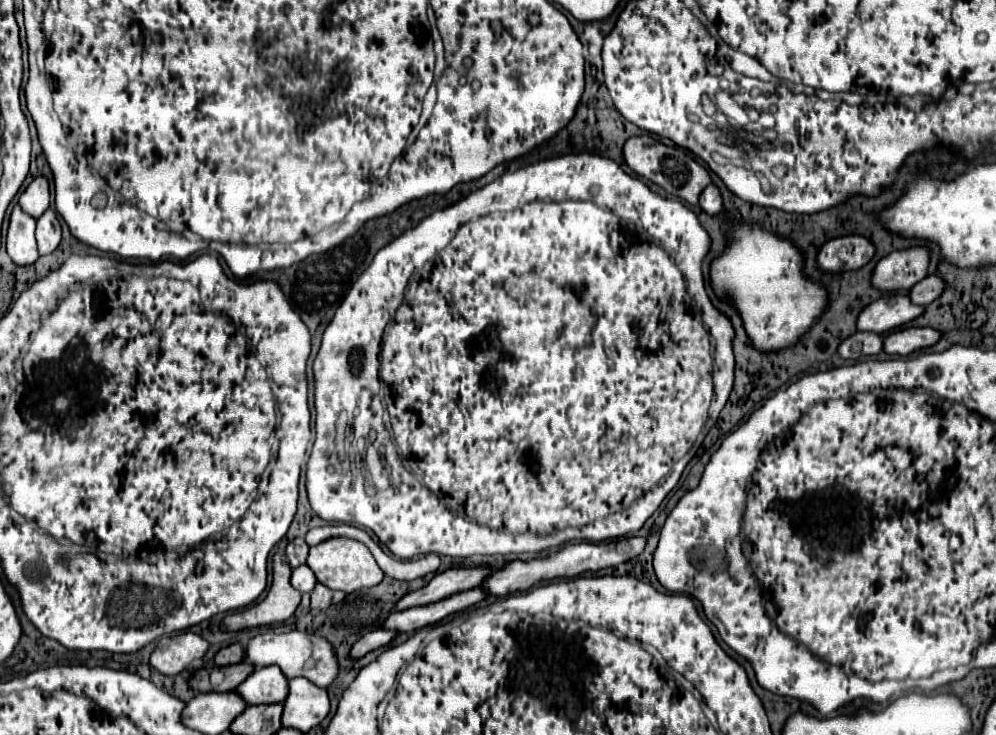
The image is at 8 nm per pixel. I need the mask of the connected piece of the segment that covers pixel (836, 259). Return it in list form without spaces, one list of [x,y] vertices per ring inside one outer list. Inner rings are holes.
[[[847,235],[825,243],[817,255],[823,271],[849,271],[867,265],[875,255],[875,245],[863,235]]]

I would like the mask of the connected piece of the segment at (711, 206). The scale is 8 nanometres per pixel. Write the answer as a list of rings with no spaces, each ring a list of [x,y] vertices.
[[[709,185],[703,193],[701,193],[701,201],[699,201],[701,209],[711,215],[711,217],[719,217],[725,213],[725,207],[723,207],[723,197],[719,193],[719,189],[715,185]]]

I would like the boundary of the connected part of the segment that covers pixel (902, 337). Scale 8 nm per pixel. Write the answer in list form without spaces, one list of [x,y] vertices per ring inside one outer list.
[[[909,327],[885,337],[885,353],[889,355],[911,355],[917,349],[935,345],[941,339],[941,333],[931,327]]]

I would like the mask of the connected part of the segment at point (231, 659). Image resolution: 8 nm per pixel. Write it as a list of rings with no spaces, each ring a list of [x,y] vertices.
[[[233,643],[215,655],[215,663],[217,665],[233,665],[233,663],[243,661],[243,655],[245,655],[245,647],[241,643]]]

